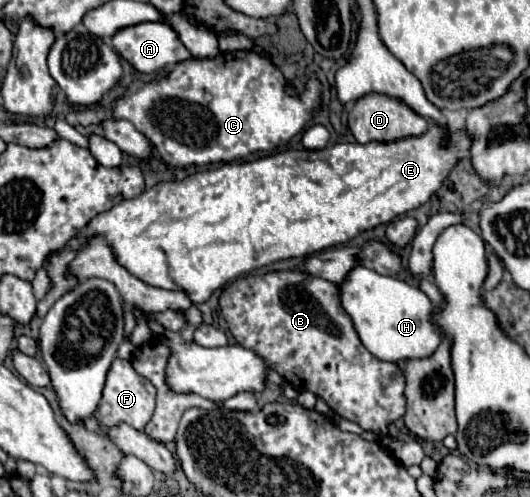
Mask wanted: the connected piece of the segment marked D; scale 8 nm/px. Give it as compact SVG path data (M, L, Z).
M367 94L361 100L353 104L353 110L349 112L349 130L353 132L355 140L359 144L369 142L395 142L403 138L423 136L429 128L429 120L417 116L409 106L405 106L401 100L383 96L383 94Z

